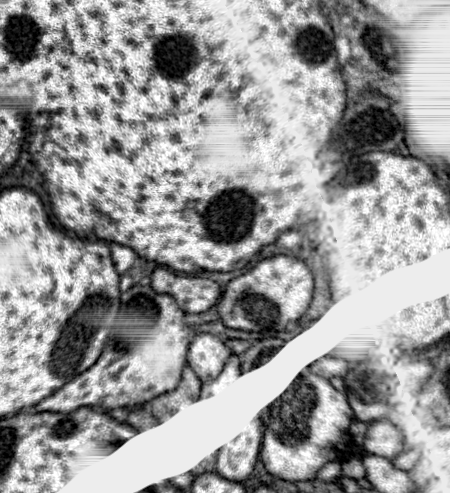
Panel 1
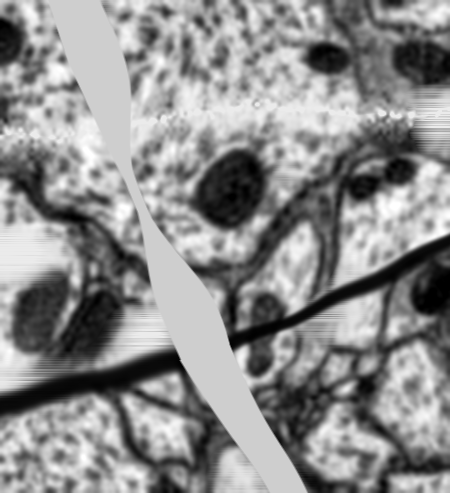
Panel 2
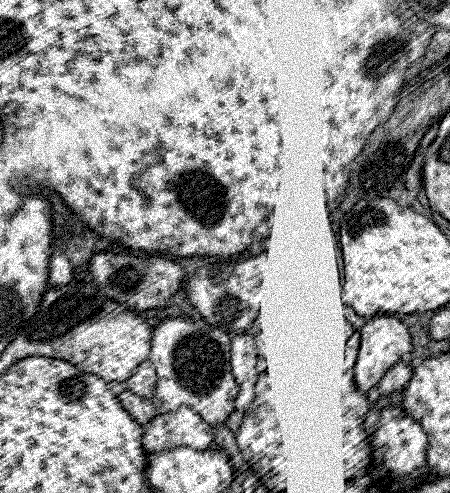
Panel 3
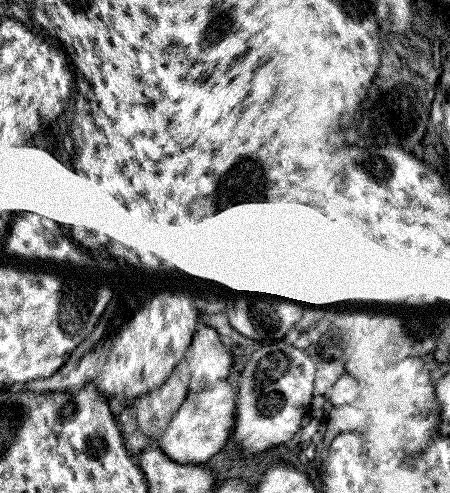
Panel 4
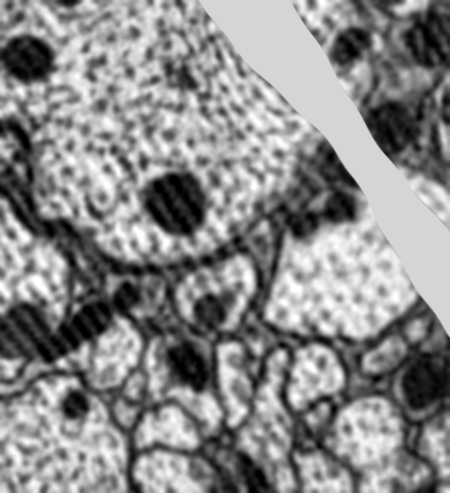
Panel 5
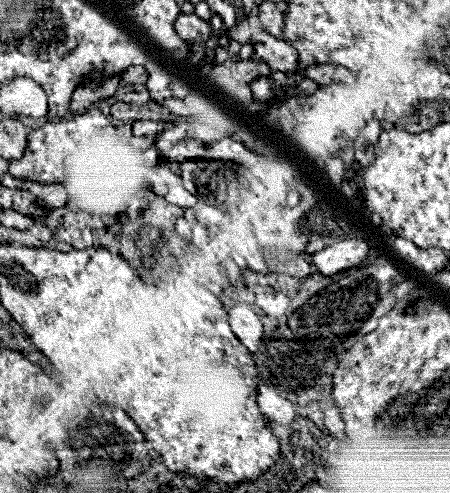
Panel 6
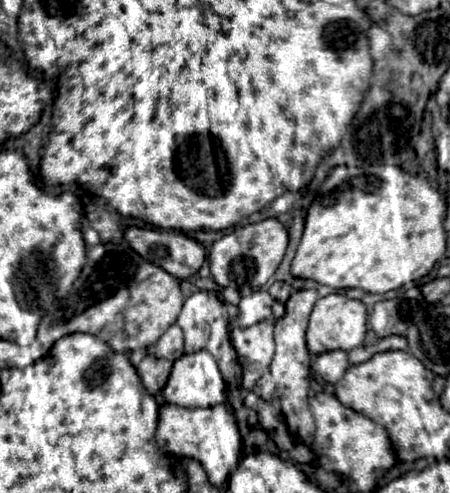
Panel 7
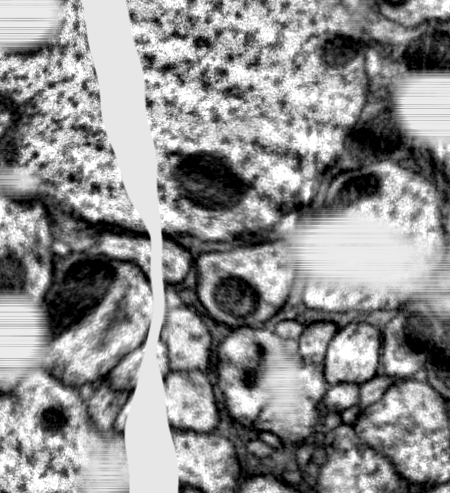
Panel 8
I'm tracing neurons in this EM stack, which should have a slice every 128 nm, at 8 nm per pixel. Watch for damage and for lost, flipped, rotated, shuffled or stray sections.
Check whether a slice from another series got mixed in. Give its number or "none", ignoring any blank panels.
6

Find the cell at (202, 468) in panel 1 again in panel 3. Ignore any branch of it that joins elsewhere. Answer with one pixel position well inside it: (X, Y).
(143, 386)

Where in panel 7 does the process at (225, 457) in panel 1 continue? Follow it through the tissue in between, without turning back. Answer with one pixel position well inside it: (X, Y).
(195, 379)

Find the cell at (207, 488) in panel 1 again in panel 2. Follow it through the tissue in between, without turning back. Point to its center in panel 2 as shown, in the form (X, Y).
(160, 433)

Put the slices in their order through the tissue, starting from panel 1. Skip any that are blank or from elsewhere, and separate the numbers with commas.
1, 4, 2, 8, 7, 5, 3

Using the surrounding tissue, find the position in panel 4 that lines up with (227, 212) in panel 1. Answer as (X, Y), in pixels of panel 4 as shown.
(236, 182)

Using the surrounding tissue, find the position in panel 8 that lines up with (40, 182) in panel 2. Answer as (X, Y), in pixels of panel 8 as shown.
(10, 163)

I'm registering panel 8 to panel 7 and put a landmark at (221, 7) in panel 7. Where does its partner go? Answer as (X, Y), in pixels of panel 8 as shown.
(226, 49)

